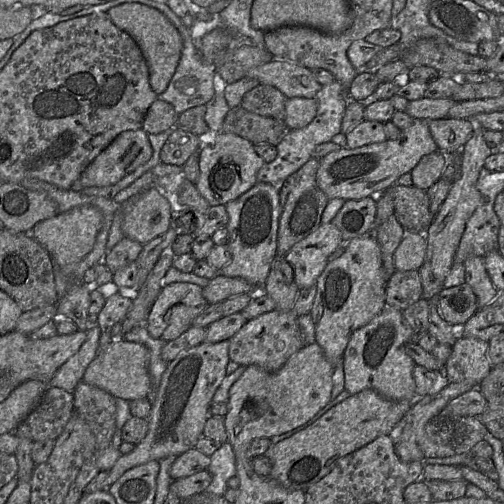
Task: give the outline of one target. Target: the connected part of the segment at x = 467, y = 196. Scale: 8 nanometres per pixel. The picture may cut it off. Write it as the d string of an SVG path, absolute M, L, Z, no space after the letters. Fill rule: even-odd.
M474 123L471 137L460 151L458 175L452 182L449 193L434 220L425 230L427 250L419 273L423 287L422 297L428 301L434 297L439 297L441 290L444 288L445 279L454 263L468 220L484 202L484 198L477 188L479 174L485 167L486 159L491 155L491 149L483 137L484 130L479 124Z

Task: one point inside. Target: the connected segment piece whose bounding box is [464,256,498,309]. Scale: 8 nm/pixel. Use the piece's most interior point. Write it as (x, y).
(476, 275)

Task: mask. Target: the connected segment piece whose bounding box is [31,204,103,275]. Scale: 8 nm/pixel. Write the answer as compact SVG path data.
M81 205L78 207L75 207L69 211L66 211L64 213L58 213L56 216L46 219L44 221L41 221L39 223L37 223L33 229L31 230L31 236L37 241L39 242L45 249L46 251L49 253L49 255L51 256L52 260L53 260L53 273L54 273L54 265L56 267L58 267L59 269L62 270L62 272L66 275L71 275L72 274L72 266L74 266L76 263L78 263L79 261L81 261L93 248L95 240L96 240L96 236L97 233L102 225L103 222L103 214L102 212L95 206L93 205Z

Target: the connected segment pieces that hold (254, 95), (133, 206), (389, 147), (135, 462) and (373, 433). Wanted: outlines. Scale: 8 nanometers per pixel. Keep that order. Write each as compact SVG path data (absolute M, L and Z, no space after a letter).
M259 83L243 96L240 107L260 116L285 121L286 100L275 87Z
M152 187L124 205L122 232L144 245L167 232L171 217L169 200Z
M414 119L408 129L401 131L400 140L387 139L358 148L341 148L326 155L317 170L319 188L328 199L341 198L345 201L375 197L389 190L402 175L410 173L423 156L438 150L428 121Z
M229 340L202 342L182 351L167 364L148 417L148 432L134 449L119 457L108 472L107 485L113 484L127 470L152 460L178 456L195 445L203 436L206 421L211 416L213 396L227 375Z
M365 389L337 403L315 422L292 436L272 444L265 455L271 460L269 478L288 489L305 491L331 472L336 462L382 435L389 435L412 401L393 401Z

